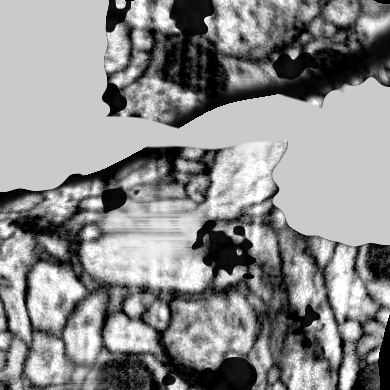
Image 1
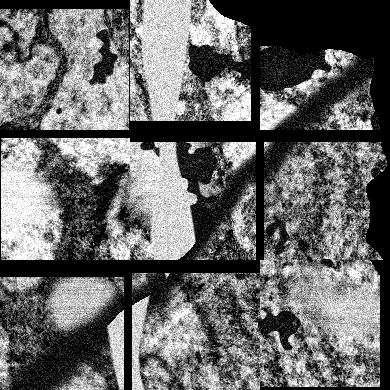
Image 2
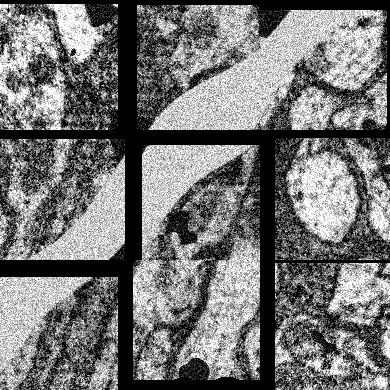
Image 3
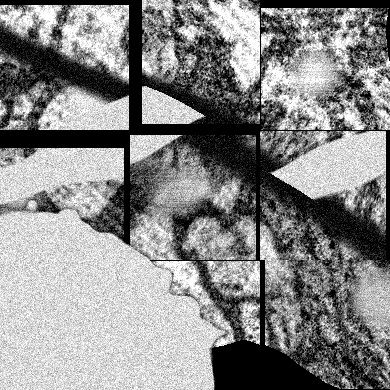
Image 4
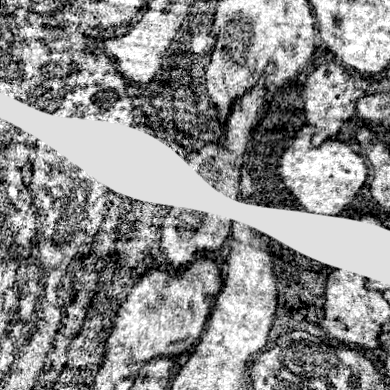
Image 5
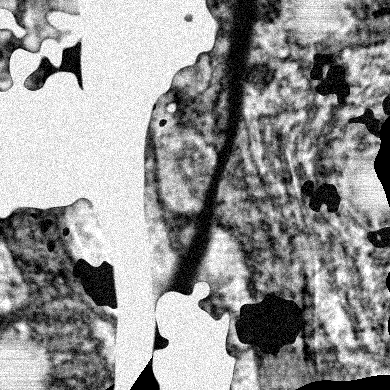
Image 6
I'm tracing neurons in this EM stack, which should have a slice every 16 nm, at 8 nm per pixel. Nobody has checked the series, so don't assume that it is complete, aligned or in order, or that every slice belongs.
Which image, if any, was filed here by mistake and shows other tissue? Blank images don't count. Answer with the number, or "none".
1

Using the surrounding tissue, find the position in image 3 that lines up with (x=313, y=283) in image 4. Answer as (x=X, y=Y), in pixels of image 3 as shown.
(x=85, y=340)

